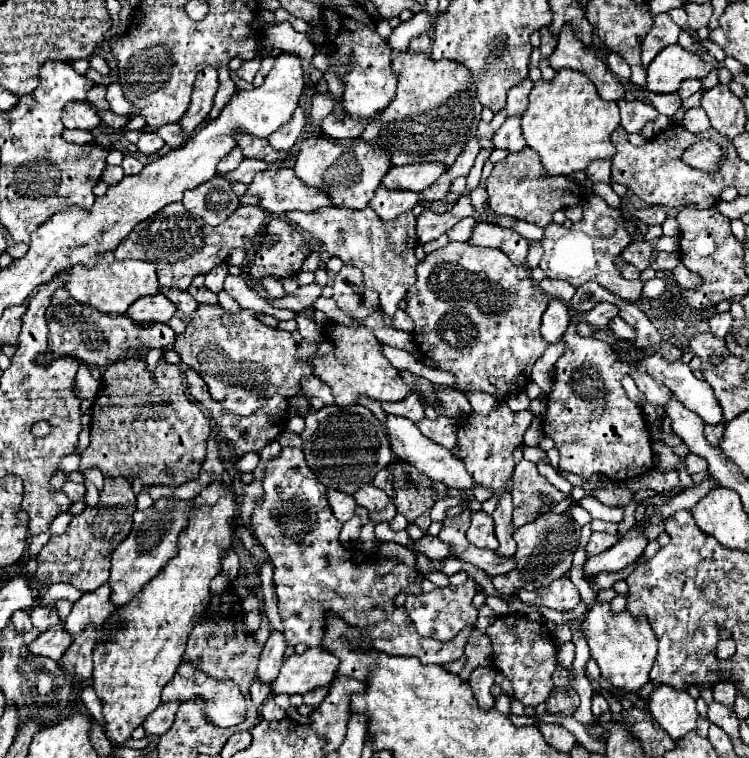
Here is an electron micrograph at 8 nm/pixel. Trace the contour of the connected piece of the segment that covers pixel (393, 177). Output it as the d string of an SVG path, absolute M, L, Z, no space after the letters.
M439 162L393 166L393 168L385 174L385 178L381 180L381 186L387 186L389 190L423 192L423 190L429 188L443 172L445 172L445 166L441 166Z

